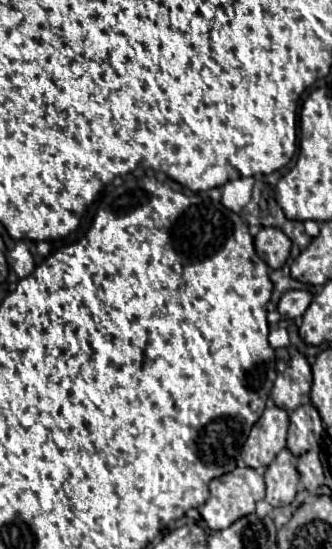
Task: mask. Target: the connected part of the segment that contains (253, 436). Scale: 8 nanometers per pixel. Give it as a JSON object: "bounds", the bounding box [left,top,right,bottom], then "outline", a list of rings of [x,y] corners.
{"bounds":[241,407,289,469],"outline":[[[267,407],[261,419],[253,425],[241,449],[241,457],[245,465],[253,469],[267,467],[277,457],[277,453],[285,449],[287,427],[289,427],[287,411],[279,407]]]}

